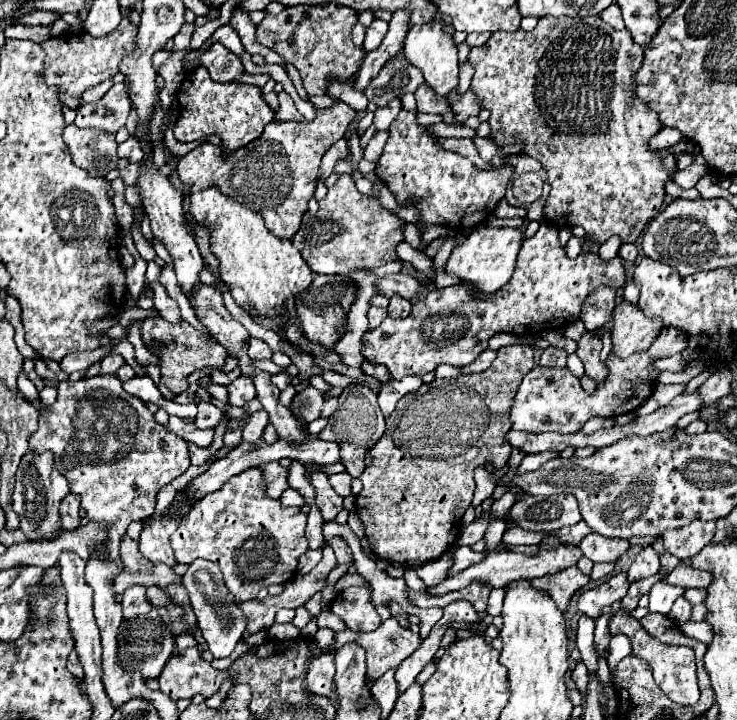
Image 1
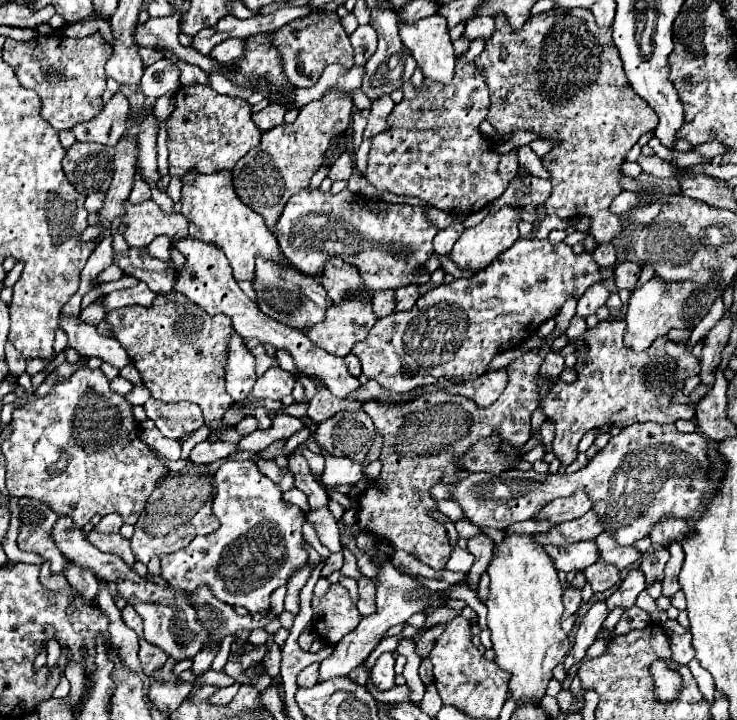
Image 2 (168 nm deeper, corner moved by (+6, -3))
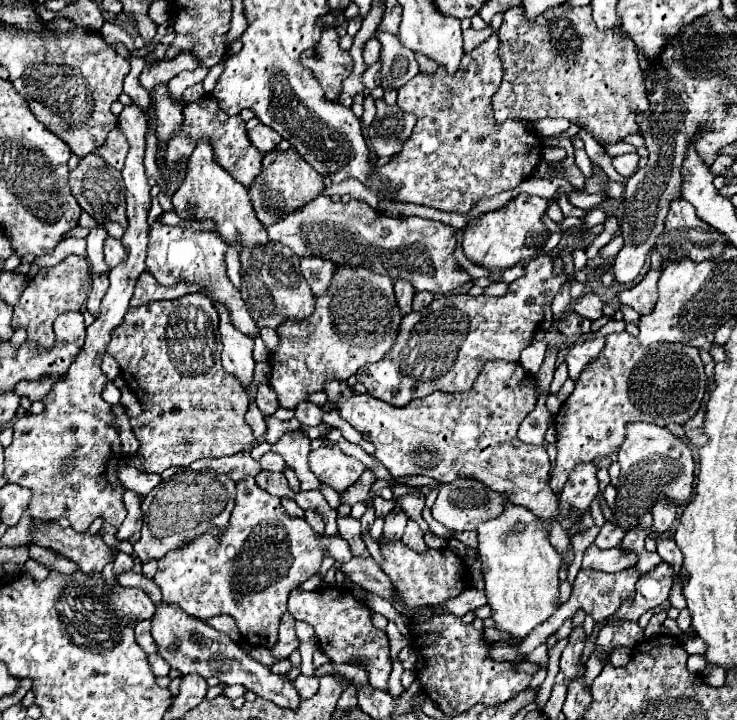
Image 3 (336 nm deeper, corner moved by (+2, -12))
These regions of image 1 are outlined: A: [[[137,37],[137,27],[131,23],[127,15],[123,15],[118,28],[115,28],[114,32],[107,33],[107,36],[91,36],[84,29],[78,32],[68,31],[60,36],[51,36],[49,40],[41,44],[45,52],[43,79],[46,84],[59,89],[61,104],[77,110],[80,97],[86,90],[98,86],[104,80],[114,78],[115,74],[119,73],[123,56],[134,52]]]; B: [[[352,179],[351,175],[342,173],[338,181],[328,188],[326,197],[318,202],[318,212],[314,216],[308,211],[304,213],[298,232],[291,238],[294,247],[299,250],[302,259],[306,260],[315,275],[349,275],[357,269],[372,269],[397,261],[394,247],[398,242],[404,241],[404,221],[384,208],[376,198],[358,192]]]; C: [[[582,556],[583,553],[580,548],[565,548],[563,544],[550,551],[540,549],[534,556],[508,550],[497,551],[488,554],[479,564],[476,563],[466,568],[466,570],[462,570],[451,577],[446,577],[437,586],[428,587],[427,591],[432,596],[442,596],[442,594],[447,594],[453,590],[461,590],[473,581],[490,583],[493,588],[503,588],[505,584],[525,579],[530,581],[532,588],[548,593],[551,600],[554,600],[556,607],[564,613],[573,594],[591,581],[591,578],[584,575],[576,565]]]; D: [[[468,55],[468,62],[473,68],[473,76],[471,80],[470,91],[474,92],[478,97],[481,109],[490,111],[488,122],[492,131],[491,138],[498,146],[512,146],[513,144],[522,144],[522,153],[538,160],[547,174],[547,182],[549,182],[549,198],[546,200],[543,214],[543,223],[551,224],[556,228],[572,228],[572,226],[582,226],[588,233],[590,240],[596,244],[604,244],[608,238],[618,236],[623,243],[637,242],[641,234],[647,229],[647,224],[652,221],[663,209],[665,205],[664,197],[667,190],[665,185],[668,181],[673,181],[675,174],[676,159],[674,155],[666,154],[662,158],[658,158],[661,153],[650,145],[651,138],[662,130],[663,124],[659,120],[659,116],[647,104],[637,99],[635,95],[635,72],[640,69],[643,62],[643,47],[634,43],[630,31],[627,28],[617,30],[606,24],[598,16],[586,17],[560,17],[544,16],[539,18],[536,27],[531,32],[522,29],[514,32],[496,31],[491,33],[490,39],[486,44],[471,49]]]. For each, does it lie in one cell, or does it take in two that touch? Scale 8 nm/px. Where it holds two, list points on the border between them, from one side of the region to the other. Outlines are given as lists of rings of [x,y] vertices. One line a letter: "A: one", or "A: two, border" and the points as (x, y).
A: one
B: one
C: two, border (575, 565), (568, 566), (553, 574), (544, 574), (528, 579)
D: one

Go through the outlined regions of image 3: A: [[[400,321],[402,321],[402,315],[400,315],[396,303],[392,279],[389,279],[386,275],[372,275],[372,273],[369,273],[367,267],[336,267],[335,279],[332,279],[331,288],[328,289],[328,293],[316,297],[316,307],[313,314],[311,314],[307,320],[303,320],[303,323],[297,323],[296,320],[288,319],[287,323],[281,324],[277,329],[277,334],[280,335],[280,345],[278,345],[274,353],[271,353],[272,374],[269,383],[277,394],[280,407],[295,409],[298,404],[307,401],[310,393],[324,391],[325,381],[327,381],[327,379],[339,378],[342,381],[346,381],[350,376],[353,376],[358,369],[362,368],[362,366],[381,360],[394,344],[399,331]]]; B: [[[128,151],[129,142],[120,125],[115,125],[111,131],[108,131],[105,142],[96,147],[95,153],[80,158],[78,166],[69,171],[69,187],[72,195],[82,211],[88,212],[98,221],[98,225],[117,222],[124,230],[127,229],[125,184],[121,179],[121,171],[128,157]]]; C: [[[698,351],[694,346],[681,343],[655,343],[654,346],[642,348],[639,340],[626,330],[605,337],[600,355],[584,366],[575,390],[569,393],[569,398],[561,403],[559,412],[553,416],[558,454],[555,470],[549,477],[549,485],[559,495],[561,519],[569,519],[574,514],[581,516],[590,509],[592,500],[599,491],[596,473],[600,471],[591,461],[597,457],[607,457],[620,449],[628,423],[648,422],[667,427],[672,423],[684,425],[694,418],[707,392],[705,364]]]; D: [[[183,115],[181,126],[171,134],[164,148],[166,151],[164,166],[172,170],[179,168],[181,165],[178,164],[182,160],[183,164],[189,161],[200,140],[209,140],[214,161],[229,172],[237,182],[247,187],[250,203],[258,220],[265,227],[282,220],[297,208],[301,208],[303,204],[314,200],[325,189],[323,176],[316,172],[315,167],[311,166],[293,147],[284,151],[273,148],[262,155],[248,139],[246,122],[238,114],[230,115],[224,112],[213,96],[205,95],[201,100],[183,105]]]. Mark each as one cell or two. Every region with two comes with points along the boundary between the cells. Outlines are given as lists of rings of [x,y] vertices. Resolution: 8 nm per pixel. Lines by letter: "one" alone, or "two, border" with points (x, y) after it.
A: one
B: two, border (94, 153), (107, 162), (120, 171)
C: two, border (590, 463), (581, 463), (567, 478), (558, 494)
D: two, border (263, 155), (260, 171), (246, 186)

